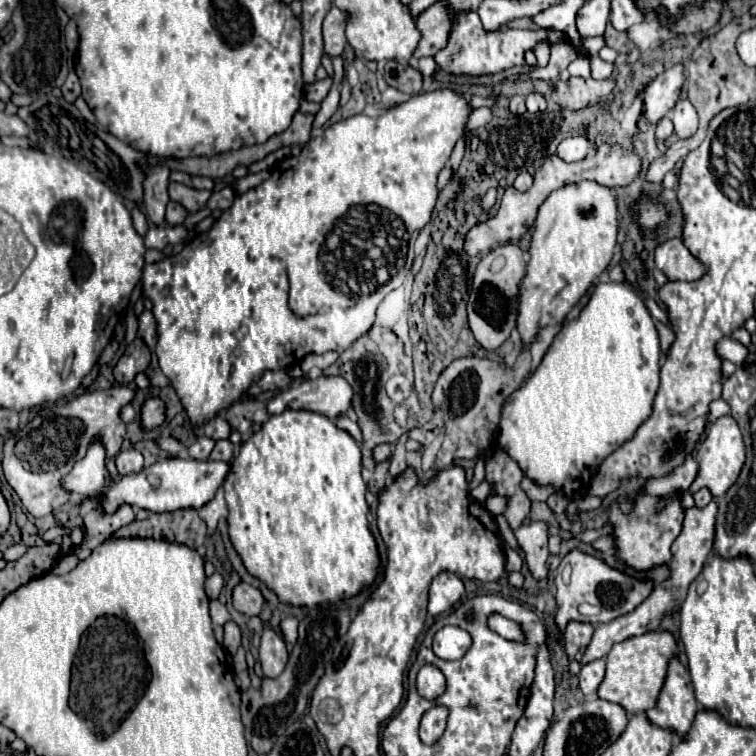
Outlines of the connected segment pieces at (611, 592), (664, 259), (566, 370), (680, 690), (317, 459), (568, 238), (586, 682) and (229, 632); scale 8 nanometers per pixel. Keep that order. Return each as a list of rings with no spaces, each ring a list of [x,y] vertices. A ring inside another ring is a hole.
[[[569,552],[557,572],[555,572],[555,586],[557,586],[557,592],[555,592],[555,600],[557,600],[557,614],[555,614],[555,622],[557,626],[563,630],[565,628],[565,618],[575,618],[575,620],[581,620],[581,622],[591,622],[591,624],[601,624],[601,622],[611,622],[623,614],[629,614],[633,612],[653,590],[653,584],[651,582],[639,582],[639,580],[633,580],[629,576],[625,576],[623,572],[619,570],[613,570],[609,568],[605,562],[601,562],[599,558],[593,558],[589,554],[583,554],[583,552]],[[579,604],[591,604],[591,606],[599,606],[601,608],[601,614],[597,616],[583,616],[577,612],[577,606]]]
[[[677,238],[655,248],[655,266],[673,282],[693,282],[707,274],[707,266]]]
[[[609,282],[609,284],[597,284],[595,286],[595,294],[591,296],[589,304],[581,310],[579,318],[573,322],[567,322],[563,326],[563,330],[555,336],[551,348],[547,350],[547,354],[543,356],[539,368],[535,370],[535,374],[531,378],[527,378],[527,384],[523,388],[519,388],[517,392],[513,392],[503,406],[503,414],[501,414],[501,424],[499,424],[499,444],[503,446],[503,450],[519,464],[519,468],[523,470],[525,476],[529,476],[531,480],[535,480],[537,484],[553,484],[559,492],[563,492],[567,498],[579,498],[585,494],[585,490],[589,488],[591,476],[597,470],[597,466],[613,452],[617,450],[625,440],[629,440],[637,426],[641,426],[641,422],[645,422],[645,418],[649,418],[651,414],[651,404],[659,386],[659,336],[655,330],[655,324],[651,320],[651,314],[647,312],[643,300],[639,298],[639,294],[625,282]]]
[[[675,656],[669,660],[667,678],[659,692],[657,704],[647,710],[647,718],[661,728],[673,728],[675,734],[683,736],[689,732],[697,714],[697,700],[687,668]]]
[[[285,410],[281,414],[271,416],[267,422],[263,422],[261,430],[253,432],[241,444],[239,454],[231,462],[231,470],[225,478],[223,488],[225,488],[227,506],[229,506],[229,518],[227,518],[229,520],[229,536],[231,536],[235,550],[239,552],[249,574],[263,580],[279,596],[281,602],[295,604],[295,606],[319,606],[323,602],[333,602],[339,598],[355,596],[361,588],[369,586],[375,580],[379,556],[377,556],[377,546],[375,546],[375,540],[369,532],[369,522],[367,522],[367,510],[369,508],[367,508],[367,500],[365,500],[367,486],[361,478],[361,450],[359,450],[355,438],[349,432],[337,428],[335,422],[331,418],[327,418],[325,414],[307,412],[307,410]]]
[[[577,182],[567,184],[555,192],[549,194],[549,198],[541,204],[535,230],[531,236],[529,254],[531,260],[527,264],[527,272],[519,284],[519,306],[517,306],[517,330],[521,334],[523,348],[529,348],[535,340],[541,328],[551,324],[563,324],[565,316],[571,312],[571,308],[581,300],[581,296],[587,294],[589,286],[603,274],[603,270],[609,266],[613,248],[617,244],[617,204],[613,198],[613,192],[597,182]]]
[[[597,660],[597,662],[589,662],[587,666],[581,668],[581,674],[579,674],[579,688],[585,696],[589,694],[595,694],[601,680],[605,676],[605,660]]]
[[[235,622],[225,624],[225,642],[223,642],[223,646],[231,656],[235,656],[237,648],[241,646],[241,630]]]

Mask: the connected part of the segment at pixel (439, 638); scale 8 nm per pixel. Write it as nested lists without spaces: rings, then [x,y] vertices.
[[[455,626],[441,628],[433,638],[433,652],[441,660],[459,660],[469,650],[469,634]]]

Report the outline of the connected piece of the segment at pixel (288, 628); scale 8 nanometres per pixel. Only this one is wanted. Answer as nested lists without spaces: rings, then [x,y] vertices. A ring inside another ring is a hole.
[[[291,616],[281,621],[280,630],[287,643],[295,644],[298,639],[298,620]]]

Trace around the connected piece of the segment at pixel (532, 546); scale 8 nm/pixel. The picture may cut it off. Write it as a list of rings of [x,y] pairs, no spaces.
[[[531,522],[529,526],[521,526],[519,530],[515,530],[515,538],[525,552],[525,560],[535,578],[547,576],[547,566],[545,566],[545,560],[549,556],[547,532],[549,528],[545,522]]]

